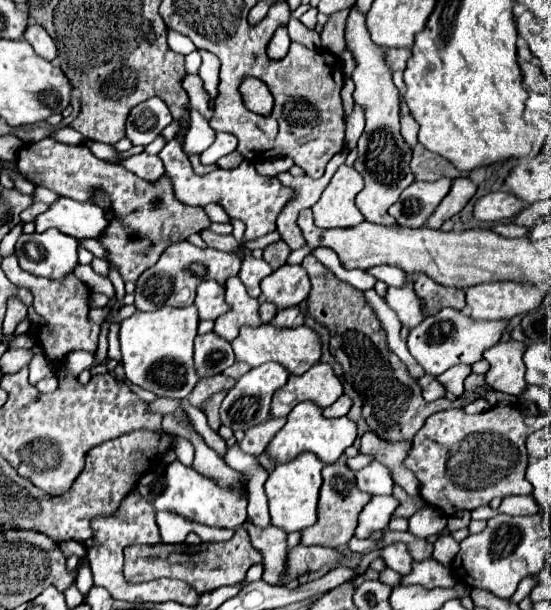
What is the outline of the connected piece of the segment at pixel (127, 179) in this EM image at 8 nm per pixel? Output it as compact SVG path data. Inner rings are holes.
M45 138L35 144L25 144L17 154L17 164L23 174L33 178L35 186L45 186L73 200L89 202L91 192L97 188L109 194L115 218L107 226L107 236L99 242L109 252L111 262L119 268L125 282L137 282L137 276L143 270L151 268L167 246L187 240L189 234L203 232L211 226L211 220L203 212L203 208L185 206L179 200L175 200L173 188L171 184L167 184L165 176L159 180L159 184L145 182L137 178L133 172L127 172L121 164L109 164L105 160L95 158L85 144L71 146L57 142L55 138ZM131 236L141 236L151 246L139 248L139 238Z

